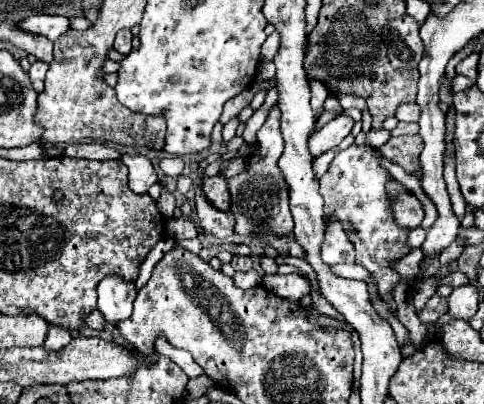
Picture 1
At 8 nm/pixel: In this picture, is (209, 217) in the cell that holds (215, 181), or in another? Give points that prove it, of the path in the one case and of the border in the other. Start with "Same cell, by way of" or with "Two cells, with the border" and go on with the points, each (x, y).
Two cells, with the border (201, 184), (202, 195), (205, 195), (210, 205), (223, 212), (230, 211)

